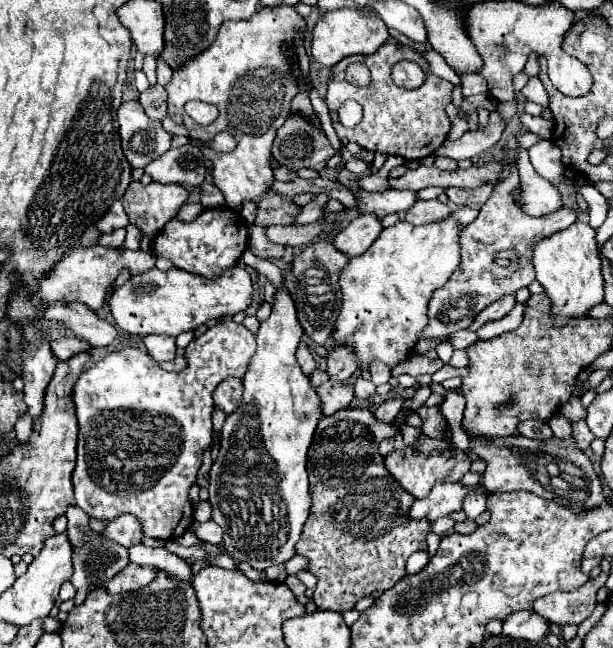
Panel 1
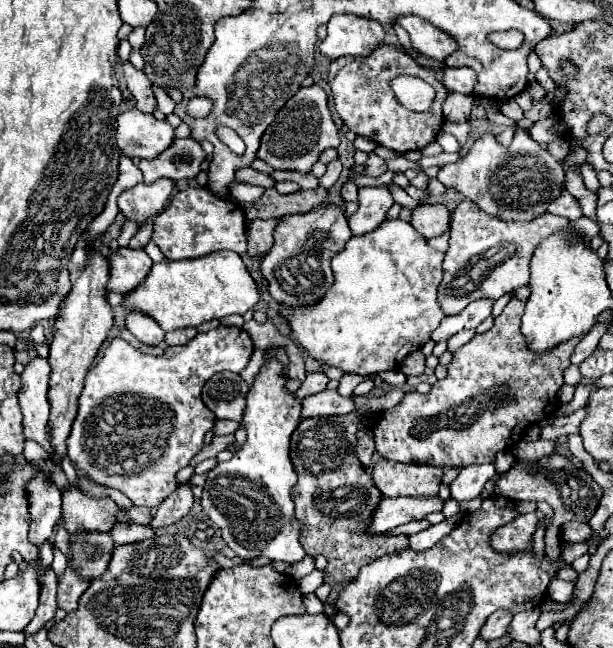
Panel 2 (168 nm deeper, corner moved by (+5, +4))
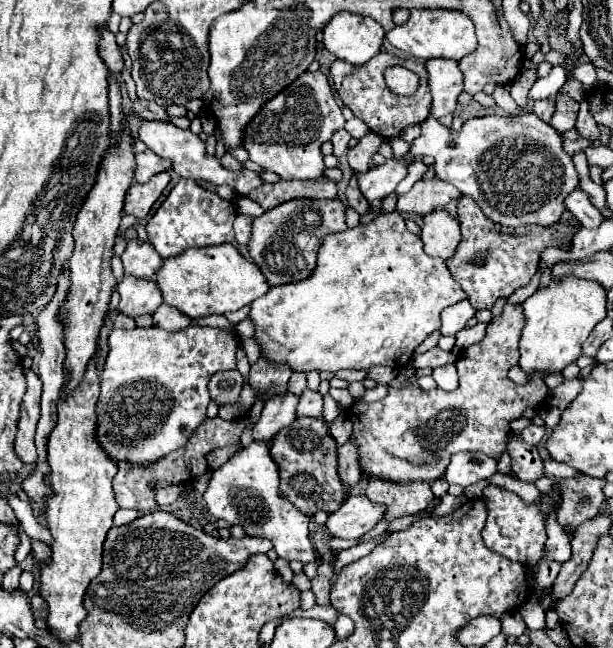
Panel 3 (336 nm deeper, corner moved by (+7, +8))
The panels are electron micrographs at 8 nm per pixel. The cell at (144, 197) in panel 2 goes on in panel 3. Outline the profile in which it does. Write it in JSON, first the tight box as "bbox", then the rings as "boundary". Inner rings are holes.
{"bbox":[124,172,170,218],"boundary":[[[160,172],[150,178],[146,184],[132,184],[126,192],[126,204],[124,204],[124,214],[132,214],[136,218],[144,218],[152,204],[160,198],[162,190],[168,186],[170,174]]]}

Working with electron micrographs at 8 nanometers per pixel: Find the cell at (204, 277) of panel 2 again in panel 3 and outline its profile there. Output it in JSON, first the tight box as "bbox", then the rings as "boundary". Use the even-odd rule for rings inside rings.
{"bbox":[156,244,270,318],"boundary":[[[234,244],[190,248],[176,258],[168,258],[156,274],[156,282],[162,290],[164,302],[178,308],[190,318],[240,310],[242,306],[252,304],[256,298],[264,296],[270,290],[260,268],[244,258]]]}

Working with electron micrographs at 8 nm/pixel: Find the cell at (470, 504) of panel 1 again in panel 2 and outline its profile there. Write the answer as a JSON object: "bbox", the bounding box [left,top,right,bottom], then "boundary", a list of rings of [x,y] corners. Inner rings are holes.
{"bbox":[450,464,496,502],"boundary":[[[474,464],[468,468],[462,468],[458,478],[450,484],[452,500],[464,502],[464,500],[474,500],[480,496],[484,484],[496,474],[496,464]]]}

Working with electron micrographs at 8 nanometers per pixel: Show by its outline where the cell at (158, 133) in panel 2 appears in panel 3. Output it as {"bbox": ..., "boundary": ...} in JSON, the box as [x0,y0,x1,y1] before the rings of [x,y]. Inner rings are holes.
{"bbox":[138,122,262,196],"boundary":[[[142,122],[140,126],[140,134],[138,138],[152,150],[156,152],[158,156],[162,158],[168,158],[172,160],[172,170],[182,176],[182,178],[192,178],[192,180],[202,180],[202,182],[210,182],[214,186],[220,186],[220,184],[228,184],[232,190],[236,190],[236,194],[240,196],[246,196],[250,190],[258,188],[262,184],[260,176],[256,172],[250,172],[250,170],[238,170],[238,172],[232,172],[232,170],[224,170],[222,164],[214,158],[214,156],[208,156],[206,154],[206,144],[196,136],[192,134],[190,130],[182,130],[182,128],[176,128],[174,124],[166,124],[166,122]]]}

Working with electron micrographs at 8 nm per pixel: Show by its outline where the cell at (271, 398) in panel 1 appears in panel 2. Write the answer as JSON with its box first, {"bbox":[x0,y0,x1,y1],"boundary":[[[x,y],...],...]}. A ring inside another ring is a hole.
{"bbox":[200,360,306,562],"boundary":[[[264,360],[246,396],[246,410],[242,416],[242,424],[246,428],[246,442],[234,452],[228,462],[216,464],[216,468],[206,474],[206,484],[200,500],[202,510],[206,518],[222,530],[224,544],[230,546],[240,558],[250,560],[264,556],[268,560],[298,562],[306,556],[304,548],[298,542],[300,522],[294,518],[294,504],[290,496],[290,490],[296,484],[296,470],[290,460],[290,436],[300,424],[300,408],[302,400],[296,400],[296,396],[286,388],[286,376],[280,376],[280,362]]]}

